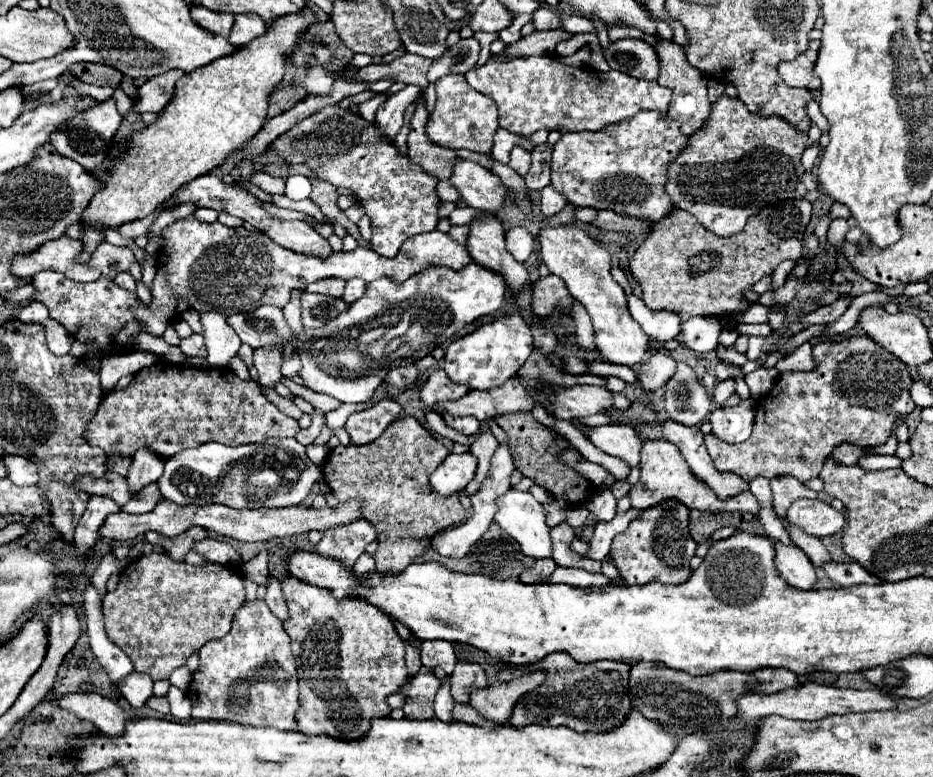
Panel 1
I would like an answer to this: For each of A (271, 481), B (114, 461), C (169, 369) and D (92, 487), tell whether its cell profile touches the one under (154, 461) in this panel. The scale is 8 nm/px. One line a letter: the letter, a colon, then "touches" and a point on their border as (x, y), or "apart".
A: touches (163, 470)
B: touches (128, 466)
C: touches (151, 448)
D: touches (129, 486)

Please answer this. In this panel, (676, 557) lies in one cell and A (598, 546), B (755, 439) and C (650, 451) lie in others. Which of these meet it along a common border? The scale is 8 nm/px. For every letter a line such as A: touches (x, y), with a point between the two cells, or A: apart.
A: touches (623, 531)
B: apart
C: touches (665, 499)

